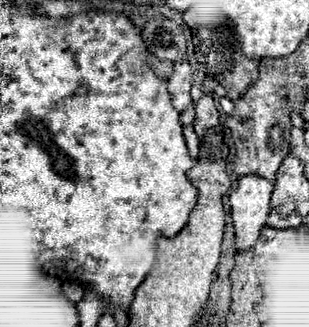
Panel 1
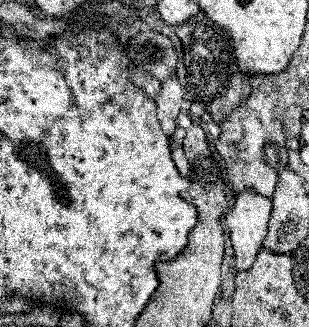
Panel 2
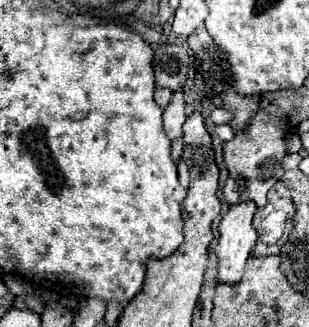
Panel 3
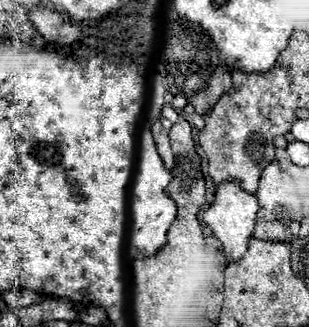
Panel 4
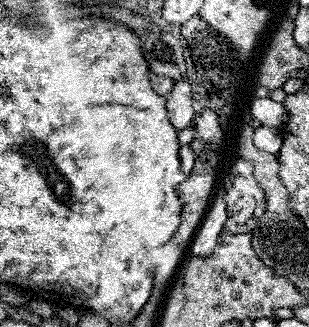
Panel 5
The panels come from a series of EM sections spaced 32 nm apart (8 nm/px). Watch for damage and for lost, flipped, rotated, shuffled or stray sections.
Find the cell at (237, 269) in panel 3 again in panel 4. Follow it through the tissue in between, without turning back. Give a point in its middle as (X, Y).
(232, 217)

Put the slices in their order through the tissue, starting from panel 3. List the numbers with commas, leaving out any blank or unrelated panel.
3, 5, 1, 2, 4

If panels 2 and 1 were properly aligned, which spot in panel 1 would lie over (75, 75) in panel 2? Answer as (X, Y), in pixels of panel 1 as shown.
(84, 56)

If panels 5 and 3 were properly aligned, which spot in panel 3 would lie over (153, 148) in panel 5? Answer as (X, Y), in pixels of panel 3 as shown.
(153, 159)

